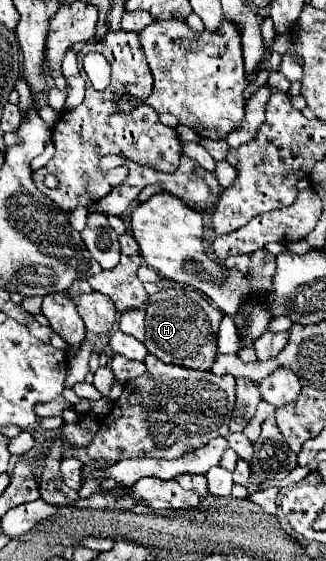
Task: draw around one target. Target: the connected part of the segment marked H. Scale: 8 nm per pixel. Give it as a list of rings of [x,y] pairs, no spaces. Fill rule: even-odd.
[[[188,286],[164,288],[148,296],[146,302],[146,348],[166,364],[208,370],[218,356],[216,332],[222,318],[224,314],[200,290]]]

